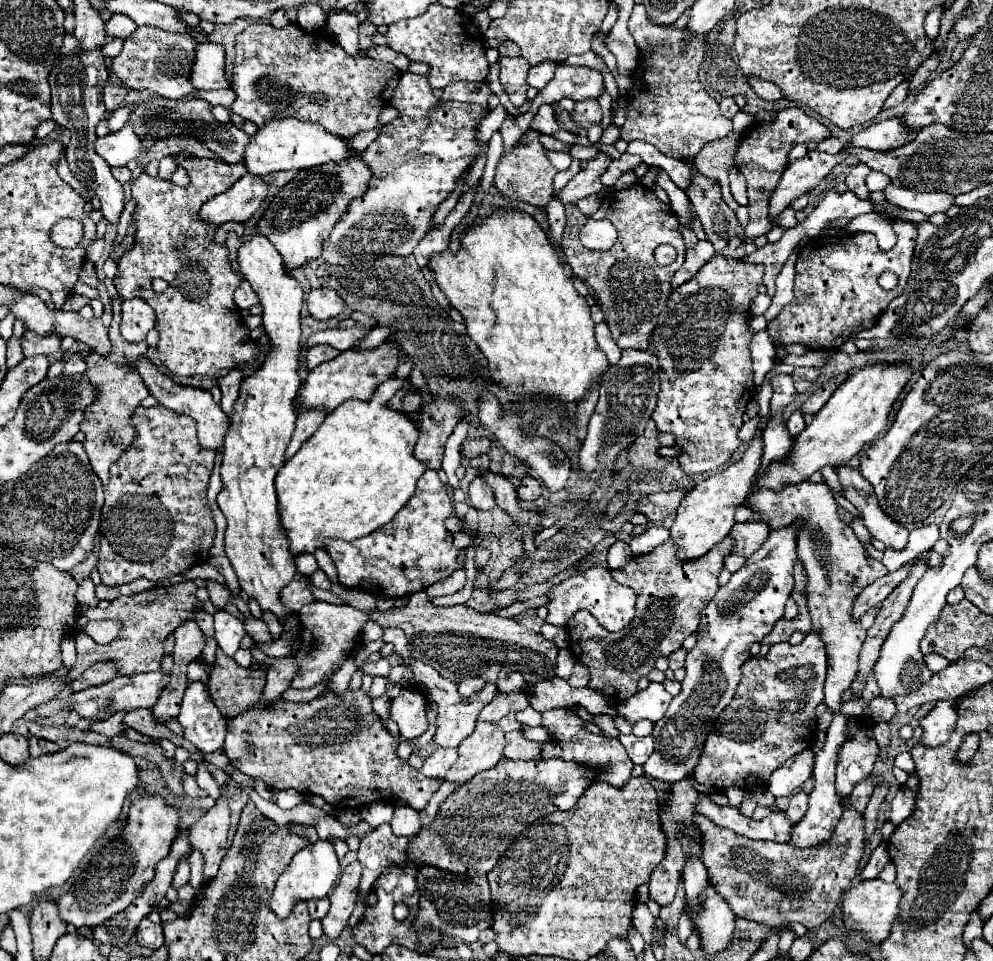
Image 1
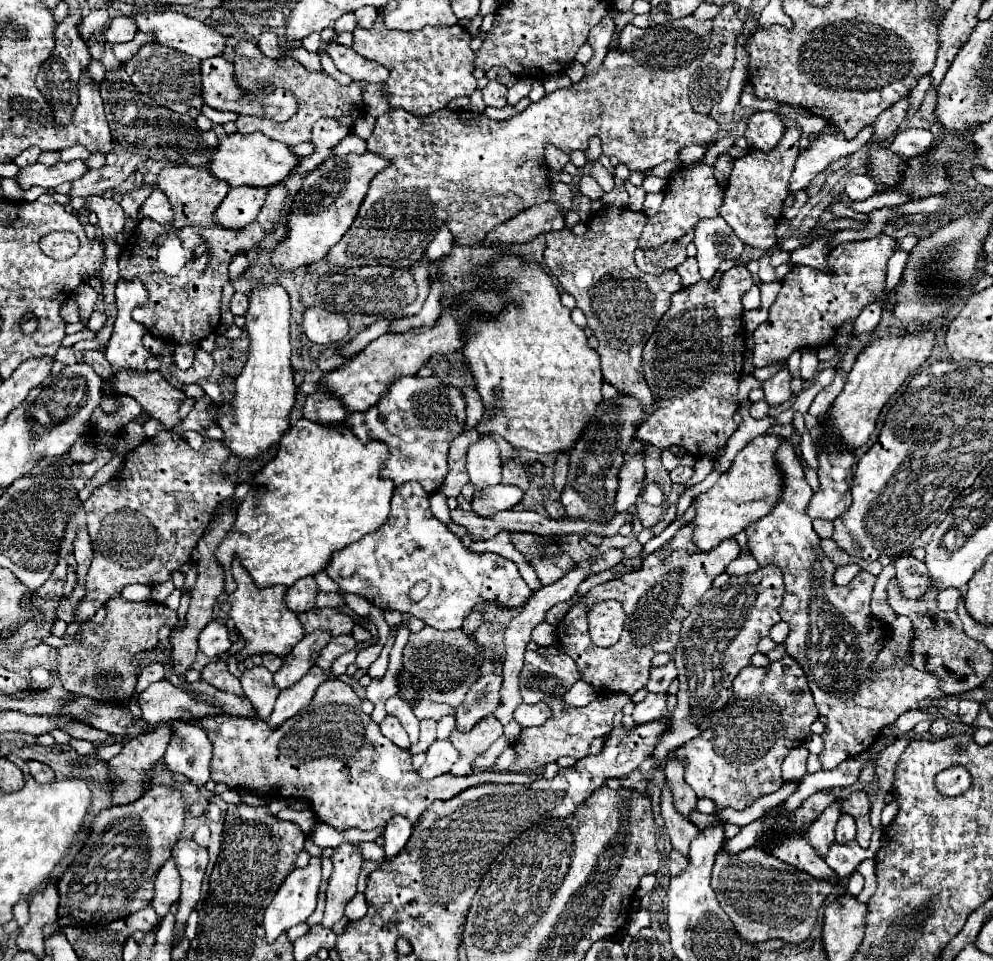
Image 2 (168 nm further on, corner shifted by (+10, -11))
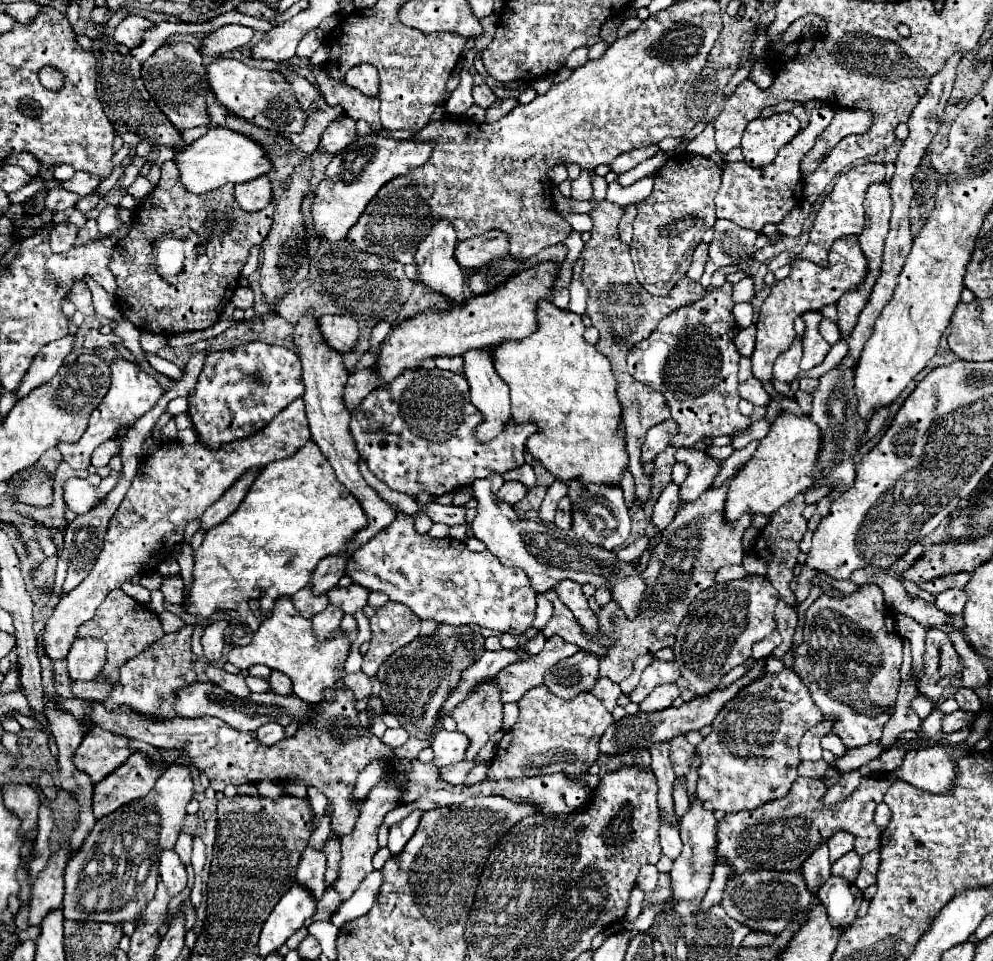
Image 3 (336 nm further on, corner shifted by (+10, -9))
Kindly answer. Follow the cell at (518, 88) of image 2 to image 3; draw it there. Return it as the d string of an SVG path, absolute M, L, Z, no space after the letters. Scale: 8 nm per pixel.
M508 98L508 100L496 100L488 110L486 110L486 124L494 122L494 120L500 120L502 116L506 116L518 102L514 98Z

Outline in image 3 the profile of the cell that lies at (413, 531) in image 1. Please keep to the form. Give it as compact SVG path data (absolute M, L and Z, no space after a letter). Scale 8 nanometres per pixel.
M398 512L396 520L386 530L376 534L368 544L350 556L346 574L352 576L356 584L362 584L372 592L384 592L390 600L406 604L420 620L436 620L438 624L478 624L498 632L524 634L532 626L536 612L536 592L530 588L530 582L520 568L500 564L488 550L480 554L470 552L464 542L454 538L432 540L428 534L420 536L414 530L414 520L404 512Z

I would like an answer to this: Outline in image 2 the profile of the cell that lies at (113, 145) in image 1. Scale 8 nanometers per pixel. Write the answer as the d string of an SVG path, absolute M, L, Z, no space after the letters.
M72 160L72 162L58 162L54 166L44 166L44 164L32 164L32 166L24 166L20 176L18 176L18 184L28 190L30 186L42 186L42 188L56 188L58 184L66 182L66 180L76 180L82 178L82 174L88 172L88 166L84 164L84 160Z

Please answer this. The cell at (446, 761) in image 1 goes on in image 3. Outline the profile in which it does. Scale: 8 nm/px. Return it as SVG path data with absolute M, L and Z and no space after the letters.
M446 730L438 732L438 736L434 736L434 742L432 742L432 750L436 754L434 764L442 768L442 766L462 762L466 758L468 744L470 740L466 740L466 736L462 736L460 732L446 732Z

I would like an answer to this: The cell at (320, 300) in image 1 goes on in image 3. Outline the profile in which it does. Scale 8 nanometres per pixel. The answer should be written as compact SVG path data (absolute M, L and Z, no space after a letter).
M322 316L320 330L326 342L340 354L348 354L356 350L360 330L358 324L350 316Z

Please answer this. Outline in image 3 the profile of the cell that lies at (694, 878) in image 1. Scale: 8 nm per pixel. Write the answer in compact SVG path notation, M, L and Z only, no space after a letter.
M660 820L660 844L662 844L662 852L670 860L676 860L682 852L682 840L678 828L674 824L668 824L666 820Z

